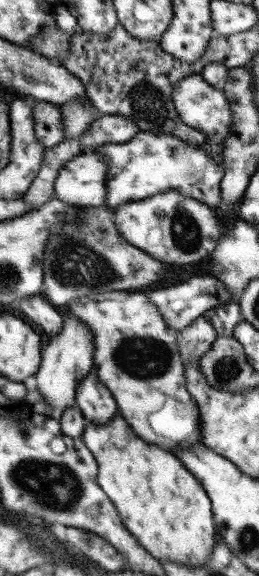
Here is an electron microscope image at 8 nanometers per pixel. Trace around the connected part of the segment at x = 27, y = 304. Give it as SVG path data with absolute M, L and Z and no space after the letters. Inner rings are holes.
M42 295L28 296L18 301L20 301L18 309L32 323L36 323L42 329L42 333L52 337L62 329L63 315L61 311L56 311L54 307L50 307L51 303L46 301Z

